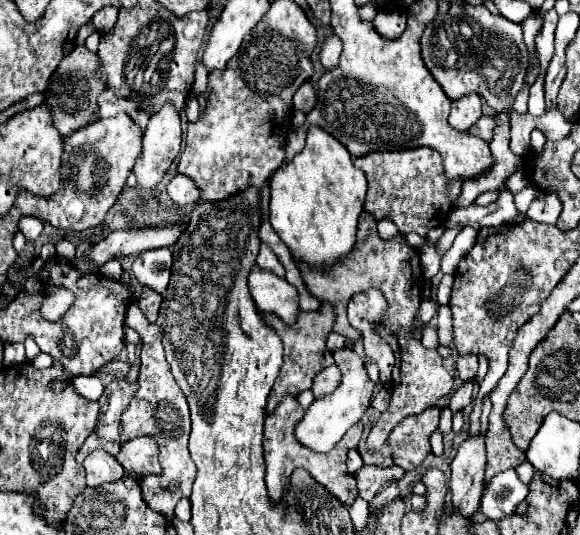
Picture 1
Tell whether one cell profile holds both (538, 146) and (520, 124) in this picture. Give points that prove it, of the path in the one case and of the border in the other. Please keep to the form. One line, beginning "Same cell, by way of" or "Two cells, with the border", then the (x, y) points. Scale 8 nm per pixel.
Two cells, with the border (529, 153), (531, 132), (532, 130), (534, 130), (534, 128), (536, 128)

